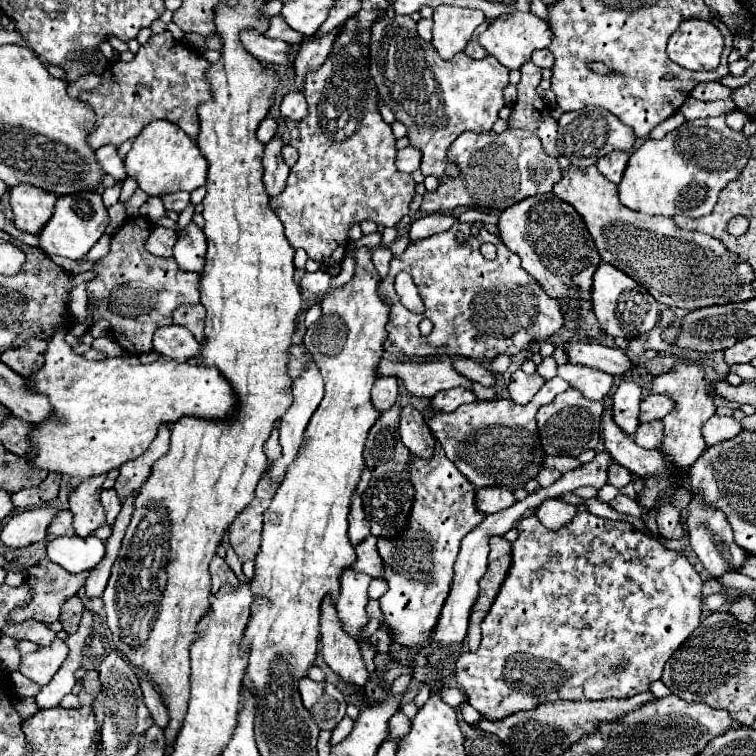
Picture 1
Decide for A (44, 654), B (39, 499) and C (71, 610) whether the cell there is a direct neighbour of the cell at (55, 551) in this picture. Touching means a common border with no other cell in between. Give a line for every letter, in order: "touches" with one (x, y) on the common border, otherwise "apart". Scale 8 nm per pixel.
A: apart
B: apart
C: apart

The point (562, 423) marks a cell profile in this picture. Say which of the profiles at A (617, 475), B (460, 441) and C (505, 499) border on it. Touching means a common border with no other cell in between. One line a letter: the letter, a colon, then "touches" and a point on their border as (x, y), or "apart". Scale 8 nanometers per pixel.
A: apart
B: touches (536, 420)
C: apart

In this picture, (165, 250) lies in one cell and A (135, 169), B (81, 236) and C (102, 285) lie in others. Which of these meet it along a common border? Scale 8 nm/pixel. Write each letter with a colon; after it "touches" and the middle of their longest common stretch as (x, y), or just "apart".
A: apart
B: apart
C: touches (151, 252)

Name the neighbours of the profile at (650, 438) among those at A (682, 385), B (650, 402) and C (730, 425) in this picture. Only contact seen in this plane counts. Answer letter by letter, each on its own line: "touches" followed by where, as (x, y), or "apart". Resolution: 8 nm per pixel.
A: touches (663, 434)
B: touches (650, 421)
C: apart

